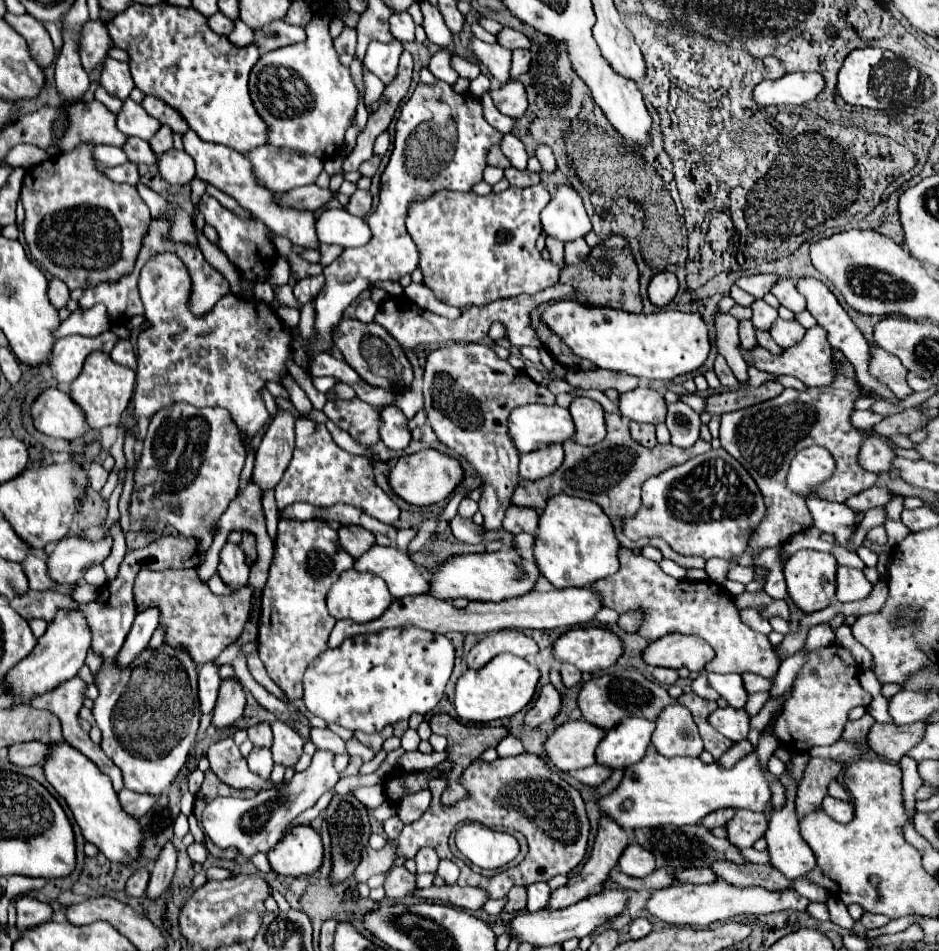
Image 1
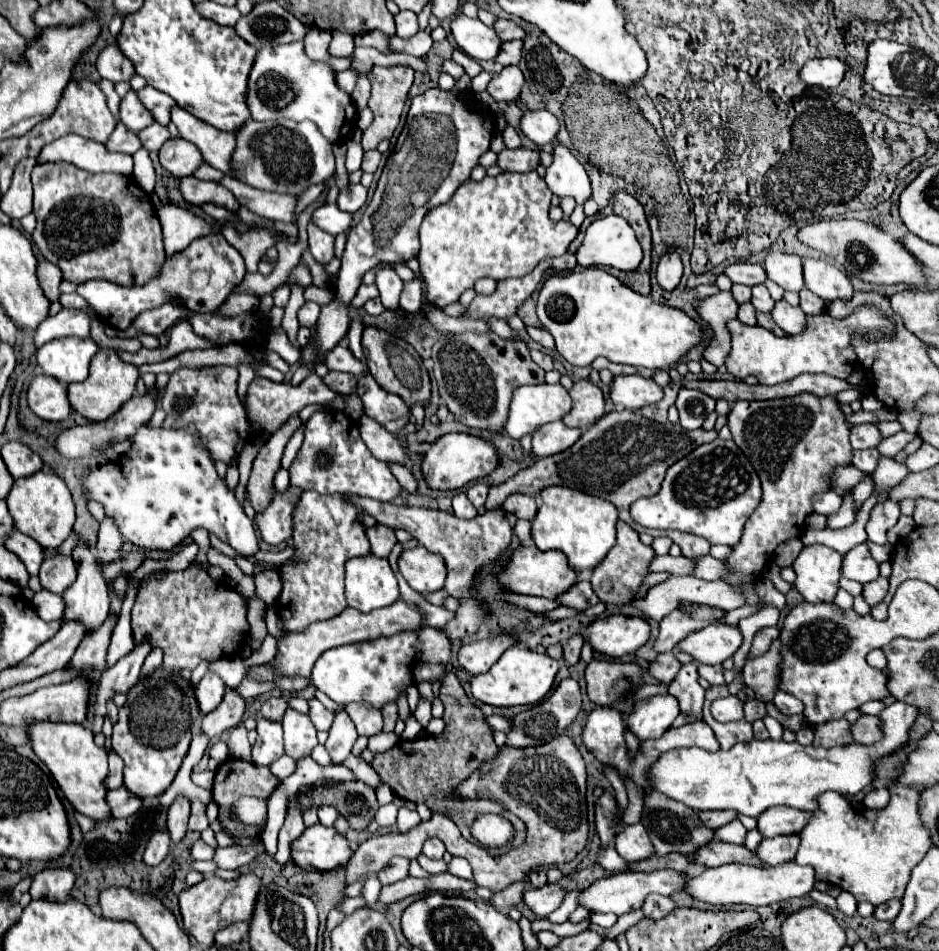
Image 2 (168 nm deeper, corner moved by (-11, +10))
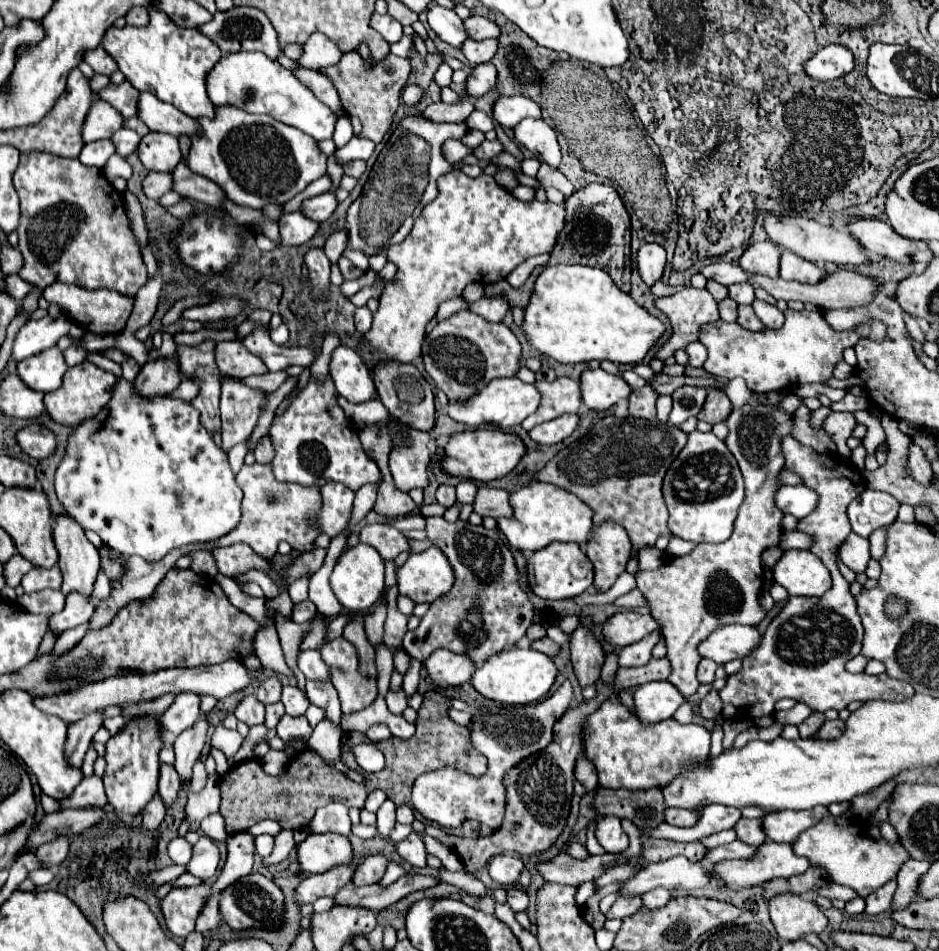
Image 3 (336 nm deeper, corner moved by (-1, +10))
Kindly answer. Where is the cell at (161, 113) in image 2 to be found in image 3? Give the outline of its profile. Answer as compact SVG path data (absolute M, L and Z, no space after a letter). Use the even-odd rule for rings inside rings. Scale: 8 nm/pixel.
M129 82L107 84L103 90L97 92L97 96L101 100L105 100L107 104L111 104L117 112L121 112L123 118L137 116L137 96L139 96L139 92Z

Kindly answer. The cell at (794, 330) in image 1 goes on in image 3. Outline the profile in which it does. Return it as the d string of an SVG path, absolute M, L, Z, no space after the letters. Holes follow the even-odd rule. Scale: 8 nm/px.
M753 300L753 310L757 318L767 326L767 328L781 328L783 324L783 312L779 312L773 304L767 304L763 300Z

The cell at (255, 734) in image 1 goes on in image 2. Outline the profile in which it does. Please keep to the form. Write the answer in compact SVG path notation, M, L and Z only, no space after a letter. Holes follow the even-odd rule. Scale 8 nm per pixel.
M269 698L269 700L261 706L261 716L263 716L265 720L281 722L285 710L287 710L287 700L285 700L285 698Z

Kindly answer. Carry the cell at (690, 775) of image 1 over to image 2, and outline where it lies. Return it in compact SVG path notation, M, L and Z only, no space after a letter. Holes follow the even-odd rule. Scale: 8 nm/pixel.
M893 702L879 718L883 720L885 738L873 746L851 744L837 748L815 748L801 746L797 742L775 742L775 740L751 740L747 744L735 744L729 750L707 752L701 748L679 748L659 756L657 764L649 768L647 778L651 780L651 792L679 800L697 812L705 810L727 810L733 808L739 814L757 818L771 806L791 806L797 810L815 810L815 798L821 792L835 790L843 796L859 794L873 778L875 762L907 740L907 732L917 718L911 704Z

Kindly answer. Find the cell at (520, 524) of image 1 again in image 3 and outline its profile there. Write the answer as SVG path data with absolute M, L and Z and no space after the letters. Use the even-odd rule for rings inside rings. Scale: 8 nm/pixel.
M481 486L473 502L473 512L477 512L479 516L493 516L493 518L511 516L513 510L509 506L509 494L499 488Z

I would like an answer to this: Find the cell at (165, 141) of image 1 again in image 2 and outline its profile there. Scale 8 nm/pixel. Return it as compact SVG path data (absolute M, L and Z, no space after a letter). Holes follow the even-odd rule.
M151 124L143 132L139 132L139 138L143 142L143 148L149 150L149 152L153 152L153 150L159 150L171 138L171 134L169 134L167 126L163 126L163 124Z

